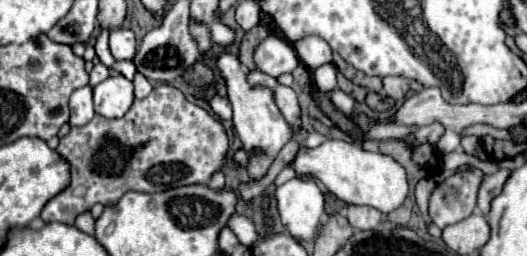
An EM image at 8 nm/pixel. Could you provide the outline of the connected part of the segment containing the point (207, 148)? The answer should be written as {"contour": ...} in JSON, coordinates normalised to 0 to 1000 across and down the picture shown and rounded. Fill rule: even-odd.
{"contour":[[[302,328],[279,383],[256,391],[249,430],[233,461],[203,469],[180,445],[169,484],[135,500],[135,516],[116,539],[108,594],[135,633],[135,727],[120,742],[120,758],[108,758],[97,789],[89,789],[78,828],[78,852],[82,867],[139,875],[142,852],[157,828],[169,828],[176,797],[188,789],[195,805],[211,805],[245,742],[287,758],[359,719],[397,719],[400,688],[408,672],[423,672],[435,633],[435,539],[423,500],[423,477],[408,445],[359,398],[340,344]]]}

